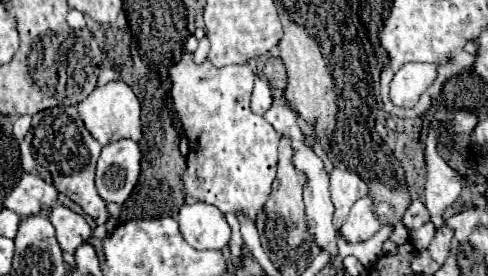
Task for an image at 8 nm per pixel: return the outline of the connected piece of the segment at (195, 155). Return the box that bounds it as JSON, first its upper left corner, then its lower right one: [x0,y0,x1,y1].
[168,53,280,219]

